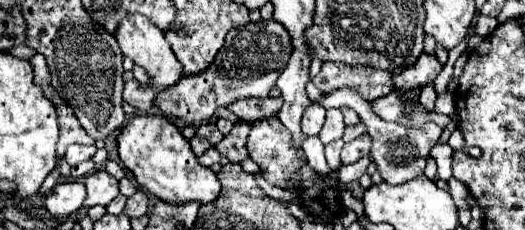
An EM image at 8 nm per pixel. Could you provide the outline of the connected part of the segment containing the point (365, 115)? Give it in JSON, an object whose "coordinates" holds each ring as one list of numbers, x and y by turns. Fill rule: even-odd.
{"coordinates":[[333,91,331,95,325,95,319,105,323,105,325,109,331,107,351,107,357,111,357,115,361,117,361,121,367,125,367,133,373,139,371,145,371,159,377,165,377,171,381,173,381,179,389,185,403,185,419,175,423,175,427,159,431,157,429,151,431,147,437,143,437,139,441,137,441,127,433,121,425,123,423,127,405,127,399,123,387,123,383,119,379,119,373,111,371,105,365,99,359,99,359,95,355,95,355,91]]}

